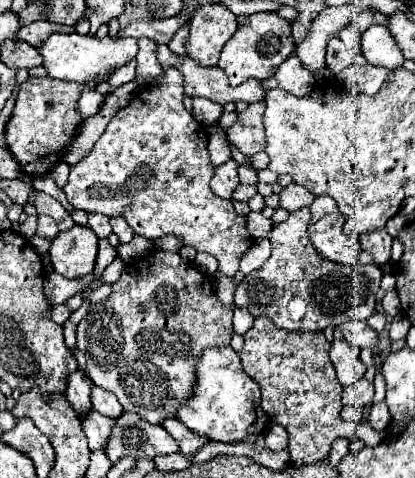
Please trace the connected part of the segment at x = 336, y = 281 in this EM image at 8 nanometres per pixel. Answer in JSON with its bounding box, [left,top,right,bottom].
[234,208,380,332]

